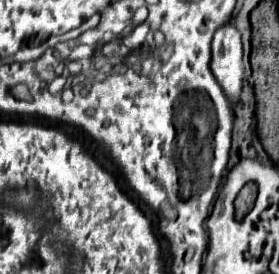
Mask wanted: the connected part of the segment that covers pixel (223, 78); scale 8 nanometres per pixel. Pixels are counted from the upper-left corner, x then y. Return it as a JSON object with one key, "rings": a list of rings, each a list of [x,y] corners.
{"rings":[[[228,22],[220,26],[212,42],[212,72],[220,82],[226,96],[236,102],[242,90],[244,66],[242,66],[242,40],[238,28]]]}

